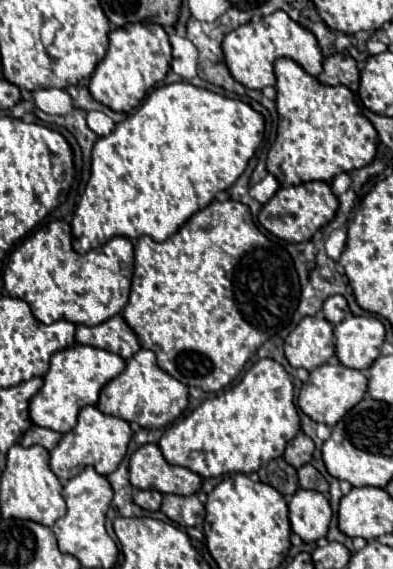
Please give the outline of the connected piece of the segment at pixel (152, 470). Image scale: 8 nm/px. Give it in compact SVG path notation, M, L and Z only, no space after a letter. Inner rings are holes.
M142 445L130 457L130 483L136 489L156 489L160 493L194 495L202 487L202 479L186 467L166 463L158 445Z

